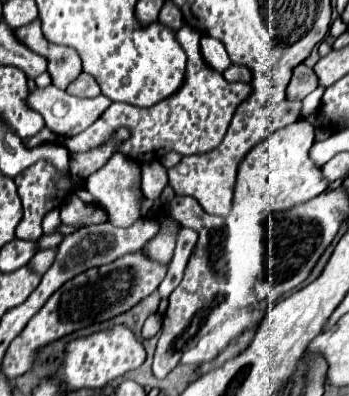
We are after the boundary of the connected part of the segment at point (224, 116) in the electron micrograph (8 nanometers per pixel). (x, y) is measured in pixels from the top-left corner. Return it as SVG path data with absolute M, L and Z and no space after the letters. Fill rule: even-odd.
M181 26L177 30L177 40L187 54L185 84L181 86L181 90L177 94L173 94L171 98L167 98L151 108L137 108L131 104L115 102L105 110L105 114L97 122L93 122L87 130L83 130L75 138L71 138L71 142L69 142L71 174L76 180L85 180L93 172L97 172L111 158L111 154L119 152L119 142L125 142L129 138L129 130L131 130L131 138L121 146L121 152L131 156L131 160L139 160L139 162L159 160L161 156L165 156L167 152L173 152L173 150L187 156L187 154L203 154L203 152L209 152L219 146L237 106L249 98L251 86L243 84L243 82L231 84L231 82L223 80L221 72L215 72L211 66L207 66L201 56L199 38L201 38L201 34L189 26Z

